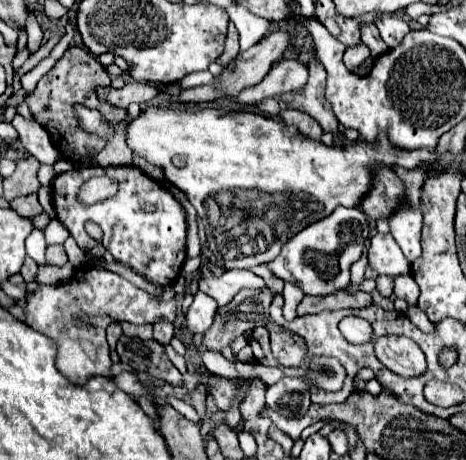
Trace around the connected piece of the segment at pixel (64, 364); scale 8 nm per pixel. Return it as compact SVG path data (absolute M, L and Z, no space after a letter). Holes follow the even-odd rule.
M82 265L68 283L64 285L38 285L38 289L26 297L24 317L20 319L28 327L50 337L58 349L56 367L74 385L84 385L92 377L112 377L110 367L110 347L106 347L106 327L110 323L158 323L176 319L176 299L160 301L148 293L112 273L104 267ZM82 287L82 289L80 289ZM82 293L82 295L80 295Z

